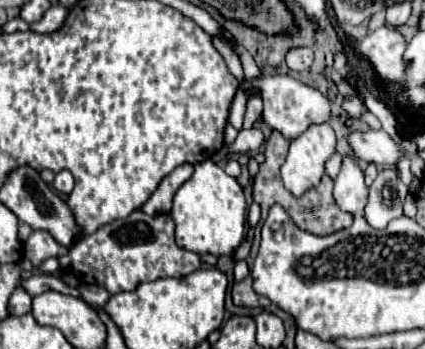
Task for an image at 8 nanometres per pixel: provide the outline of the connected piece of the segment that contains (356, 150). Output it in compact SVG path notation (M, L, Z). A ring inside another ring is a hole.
M382 129L350 131L348 145L356 159L376 163L376 165L396 165L404 157L402 147L396 141L392 141L390 135Z

